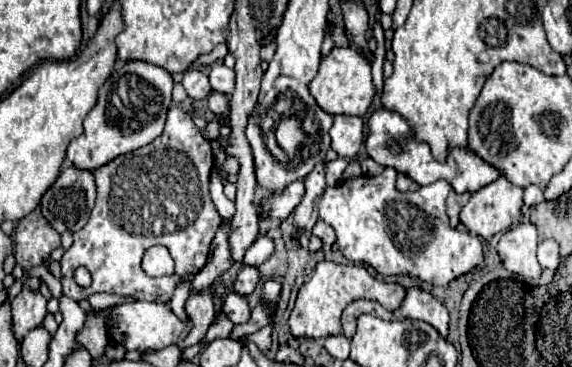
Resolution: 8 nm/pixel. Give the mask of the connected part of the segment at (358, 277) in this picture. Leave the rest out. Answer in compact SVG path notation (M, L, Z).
M329 261L317 263L315 271L311 273L311 279L307 279L297 295L295 307L289 317L289 327L293 337L309 337L309 339L326 338L329 335L341 333L341 311L355 299L371 299L379 301L387 311L399 309L401 301L405 297L405 289L397 283L383 283L375 279L365 267L349 267L349 265L337 265Z

